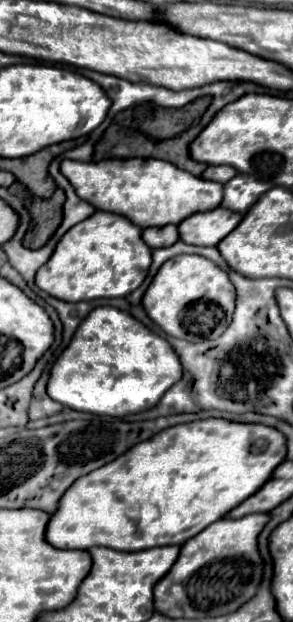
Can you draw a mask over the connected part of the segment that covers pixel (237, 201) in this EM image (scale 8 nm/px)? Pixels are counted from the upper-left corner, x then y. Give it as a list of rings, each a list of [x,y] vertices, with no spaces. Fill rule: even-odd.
[[[236,175],[224,185],[222,207],[228,207],[230,211],[240,211],[244,215],[268,189],[268,183],[260,183],[248,175]]]

